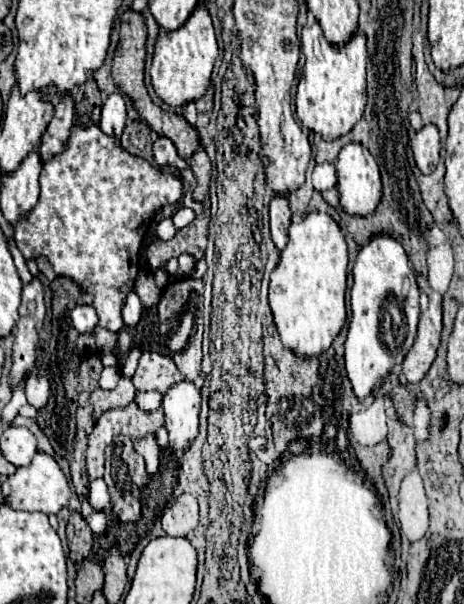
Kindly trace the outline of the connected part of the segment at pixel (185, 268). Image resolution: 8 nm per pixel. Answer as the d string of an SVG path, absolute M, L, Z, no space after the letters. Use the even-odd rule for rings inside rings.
M181 254L178 257L179 267L177 271L177 276L179 278L190 277L194 271L195 263L196 261L192 255Z

